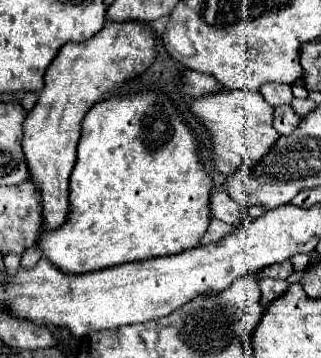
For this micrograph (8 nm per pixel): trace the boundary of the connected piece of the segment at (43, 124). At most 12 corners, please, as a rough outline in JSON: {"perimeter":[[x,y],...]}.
{"perimeter":[[143,21],[65,43],[23,123],[43,227],[67,219],[81,119],[155,61]]}

